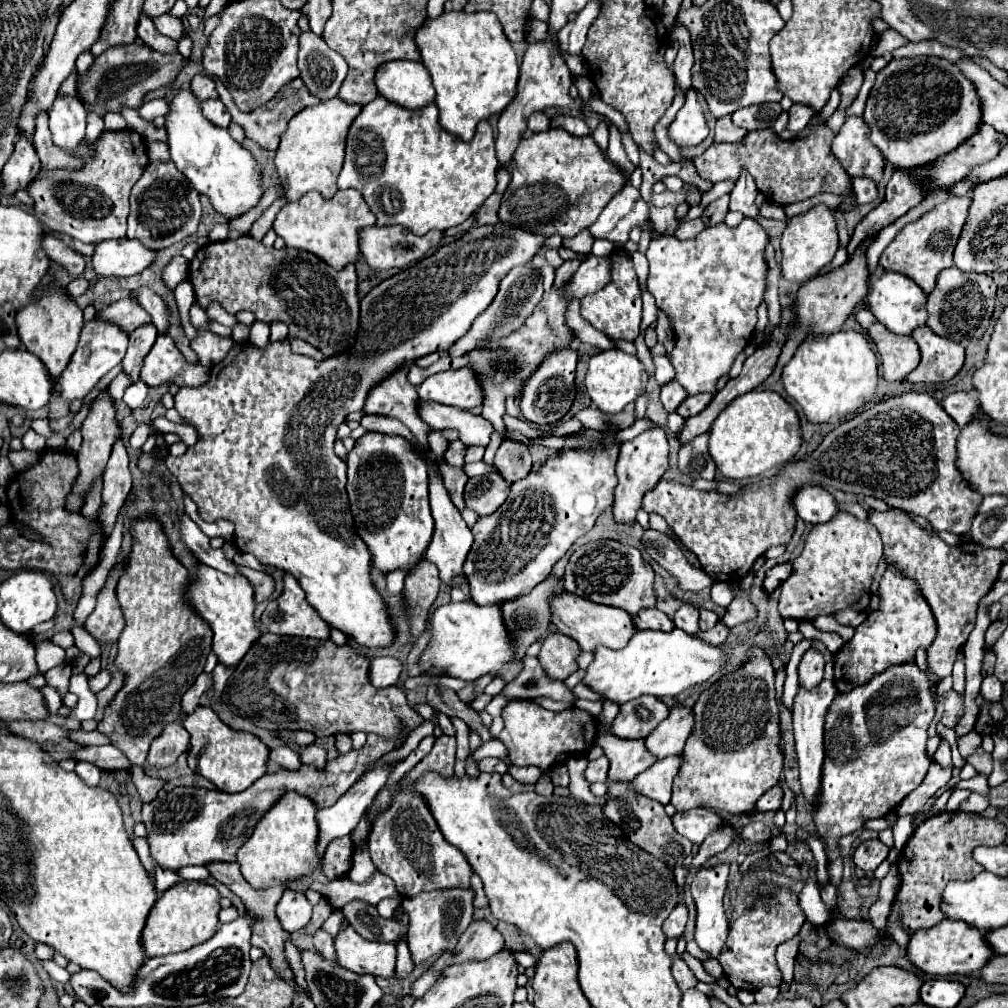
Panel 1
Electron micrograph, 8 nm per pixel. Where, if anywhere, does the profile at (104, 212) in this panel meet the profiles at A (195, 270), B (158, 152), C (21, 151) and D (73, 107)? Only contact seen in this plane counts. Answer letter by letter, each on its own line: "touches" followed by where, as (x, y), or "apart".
A: apart
B: touches (146, 153)
C: touches (34, 178)
D: touches (76, 145)

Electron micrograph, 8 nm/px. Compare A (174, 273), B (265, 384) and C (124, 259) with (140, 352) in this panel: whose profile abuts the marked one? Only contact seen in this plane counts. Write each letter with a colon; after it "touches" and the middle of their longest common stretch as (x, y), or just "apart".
A: apart
B: apart
C: apart

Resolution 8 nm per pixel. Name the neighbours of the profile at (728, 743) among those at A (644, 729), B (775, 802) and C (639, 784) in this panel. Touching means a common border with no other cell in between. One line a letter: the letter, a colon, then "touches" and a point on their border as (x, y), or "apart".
A: apart
B: touches (763, 794)
C: touches (674, 777)

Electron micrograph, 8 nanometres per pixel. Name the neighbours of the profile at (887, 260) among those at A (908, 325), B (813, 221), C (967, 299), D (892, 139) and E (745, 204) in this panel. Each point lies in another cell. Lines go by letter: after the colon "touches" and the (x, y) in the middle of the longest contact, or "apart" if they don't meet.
A: touches (910, 278)
B: apart
C: touches (936, 278)
D: apart
E: apart

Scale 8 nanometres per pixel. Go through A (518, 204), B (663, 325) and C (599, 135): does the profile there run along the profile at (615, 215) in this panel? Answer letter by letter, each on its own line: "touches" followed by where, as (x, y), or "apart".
A: touches (606, 205)
B: apart
C: apart

